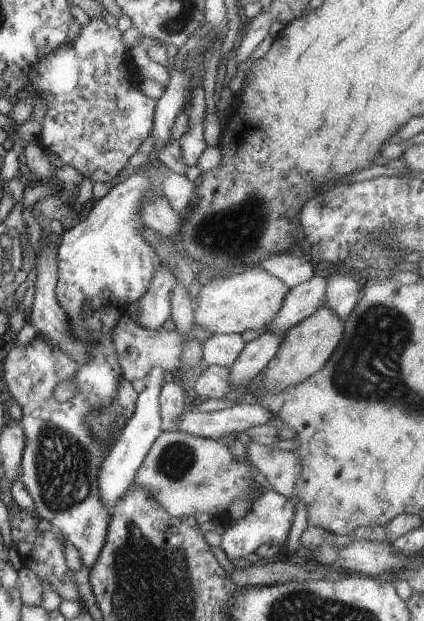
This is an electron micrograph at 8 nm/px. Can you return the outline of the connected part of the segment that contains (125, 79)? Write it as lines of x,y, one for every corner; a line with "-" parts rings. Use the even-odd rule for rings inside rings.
110,18
101,20
92,19
89,25
83,26
80,29
79,35
75,40
72,40
69,44
55,48
49,55
40,59
29,73
30,83
28,85
33,85
37,88
37,91
41,91
41,94
36,95
36,98
44,96
49,101
47,113
45,117
41,119
43,129
37,138
40,139
40,143
48,153
55,152
56,156
60,157
62,165
69,165
69,167
77,169
81,175
84,175
85,178
89,178
93,182
112,183
114,177
121,173
121,170
128,165
129,158
139,149
139,146
145,141
149,133
152,133
157,100
146,97
139,91
137,83
131,83
131,75
127,73
127,65
131,65
131,59
127,57
127,47
124,45
122,32
117,28
114,21

